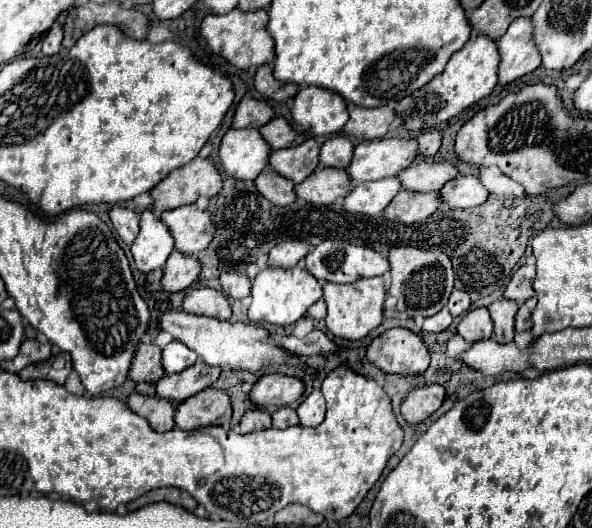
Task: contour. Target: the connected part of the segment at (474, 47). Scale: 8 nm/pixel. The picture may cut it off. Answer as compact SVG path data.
M473 33L471 39L465 43L465 47L461 51L457 51L445 71L433 79L431 83L427 83L423 89L415 91L413 95L405 97L399 107L397 107L397 115L401 117L403 125L409 131L417 131L417 129L433 129L433 127L441 127L441 123L445 123L447 119L455 117L457 113L461 113L463 109L471 107L473 103L477 103L481 97L487 97L493 87L497 85L497 71L499 71L499 49L497 49L497 41L481 35L481 33Z

